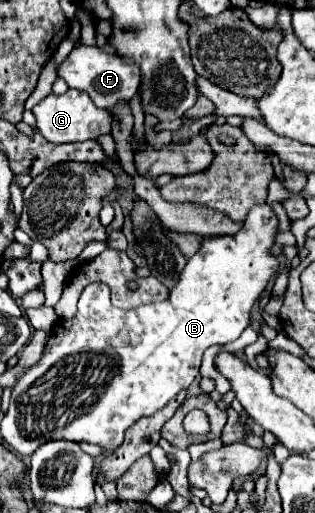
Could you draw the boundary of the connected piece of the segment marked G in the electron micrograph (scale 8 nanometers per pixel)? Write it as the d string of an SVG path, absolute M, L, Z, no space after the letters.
M68 90L62 96L48 94L42 102L38 102L32 108L32 112L36 116L38 132L54 144L70 144L70 142L84 142L84 140L98 138L98 136L110 132L110 122L112 122L110 112L96 108L90 100L90 96L80 90Z

